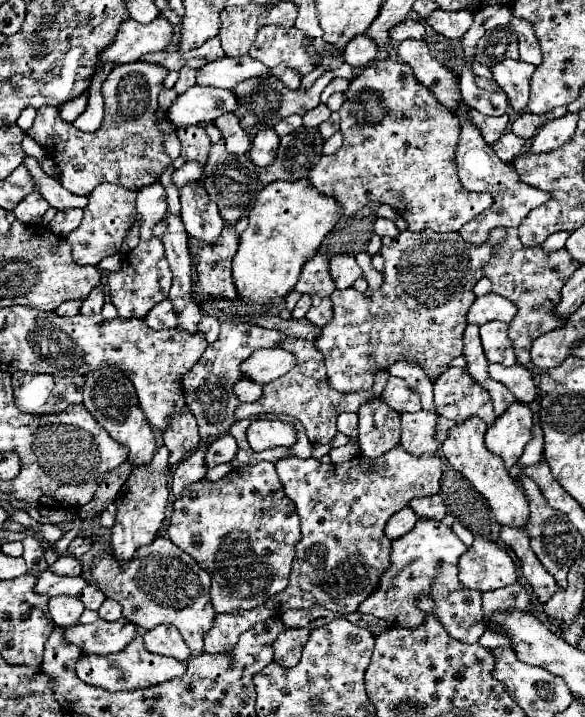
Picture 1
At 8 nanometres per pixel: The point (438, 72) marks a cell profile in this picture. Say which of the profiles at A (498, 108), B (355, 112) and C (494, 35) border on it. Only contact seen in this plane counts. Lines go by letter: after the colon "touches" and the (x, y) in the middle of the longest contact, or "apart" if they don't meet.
A: touches (459, 90)
B: touches (425, 86)
C: apart

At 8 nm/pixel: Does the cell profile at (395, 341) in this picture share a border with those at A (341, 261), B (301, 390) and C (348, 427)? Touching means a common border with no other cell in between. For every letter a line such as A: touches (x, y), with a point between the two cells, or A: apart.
A: touches (343, 289)
B: touches (329, 380)
C: apart

